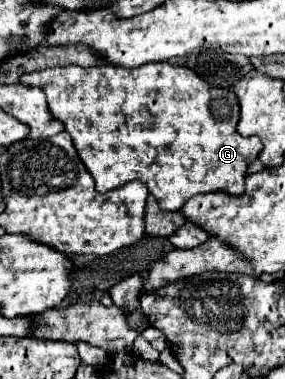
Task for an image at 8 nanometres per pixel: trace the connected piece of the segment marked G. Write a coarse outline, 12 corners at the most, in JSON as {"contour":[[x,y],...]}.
{"contour":[[169,62],[23,74],[97,184],[245,192],[239,102]]}

